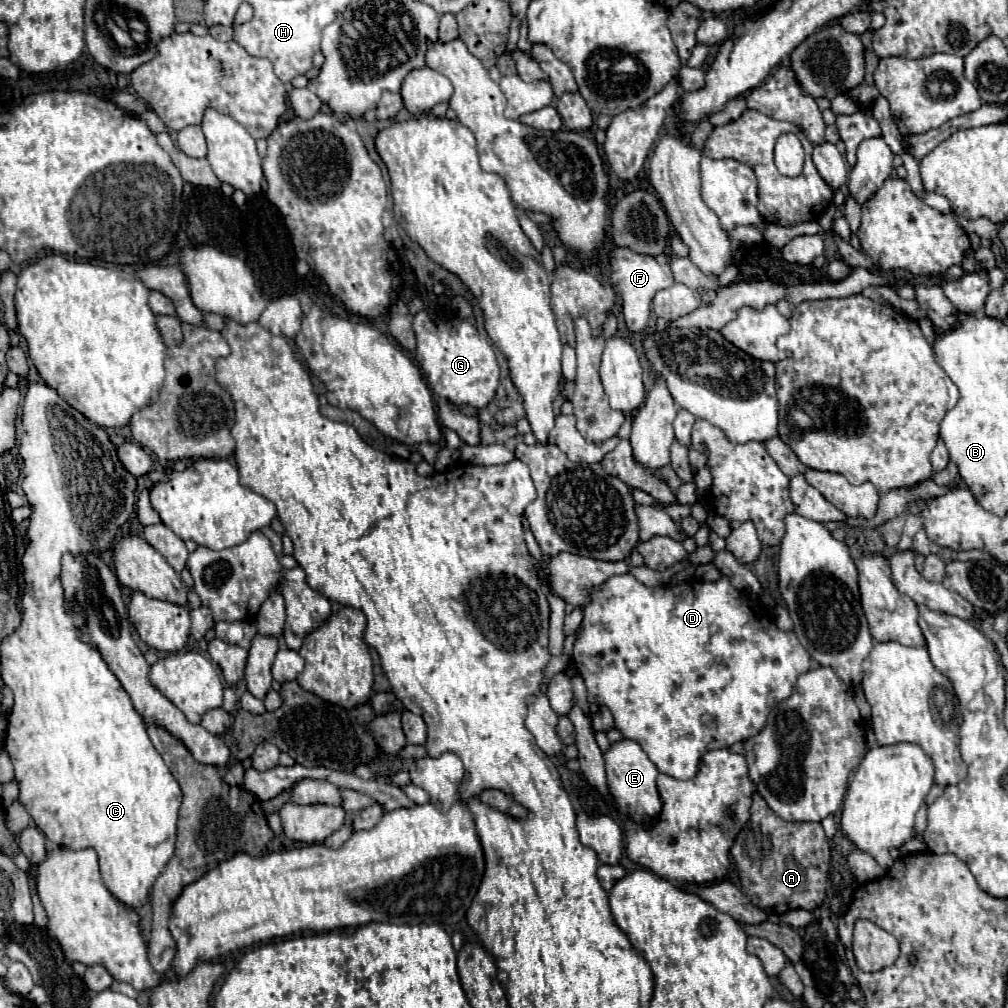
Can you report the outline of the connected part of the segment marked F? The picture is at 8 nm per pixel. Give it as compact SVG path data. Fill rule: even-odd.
M613 247L613 253L611 253L611 285L623 297L623 313L625 313L627 327L631 331L643 331L647 327L649 307L651 307L653 295L657 291L673 285L673 273L669 269L669 263L659 265L649 255L637 255L635 251L629 251L629 249L623 249L623 247Z

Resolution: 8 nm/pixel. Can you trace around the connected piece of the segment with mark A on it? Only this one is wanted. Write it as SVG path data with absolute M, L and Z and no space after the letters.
M755 791L751 819L739 831L731 855L739 869L741 887L753 905L763 911L807 909L815 911L829 887L831 849L821 823L791 823L775 815L765 799Z

